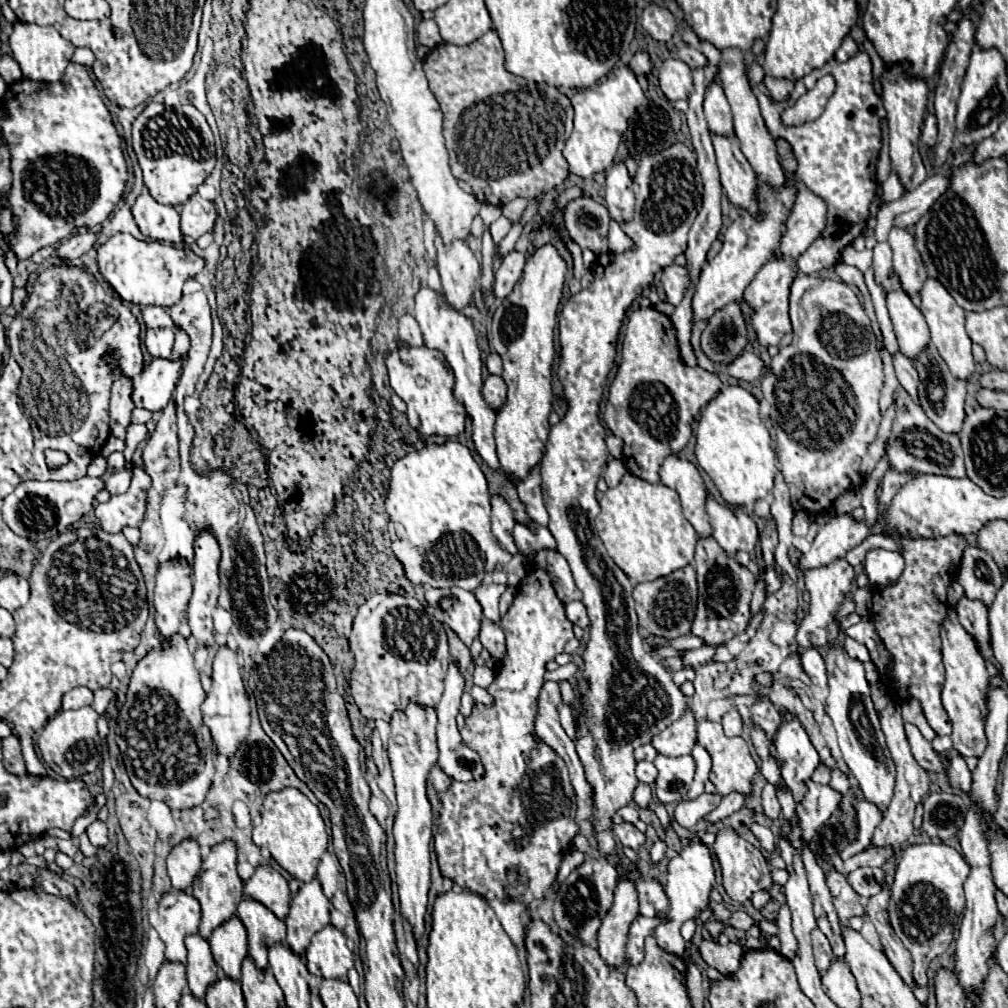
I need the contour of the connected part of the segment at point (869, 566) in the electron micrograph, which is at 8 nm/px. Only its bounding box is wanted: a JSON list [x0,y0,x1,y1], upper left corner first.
[865,550,905,588]

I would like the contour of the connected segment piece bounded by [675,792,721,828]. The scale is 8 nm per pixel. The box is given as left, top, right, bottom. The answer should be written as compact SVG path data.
M717 792L701 794L697 800L691 800L691 802L679 802L675 808L675 820L681 826L691 828L697 820L701 820L711 810L715 810L719 806L719 802L721 802L721 794L717 794Z

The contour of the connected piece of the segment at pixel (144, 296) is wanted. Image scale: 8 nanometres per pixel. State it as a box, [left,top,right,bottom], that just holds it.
[97,234,205,306]

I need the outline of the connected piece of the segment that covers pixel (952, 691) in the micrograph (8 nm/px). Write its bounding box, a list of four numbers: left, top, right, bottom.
[941,608,989,758]

